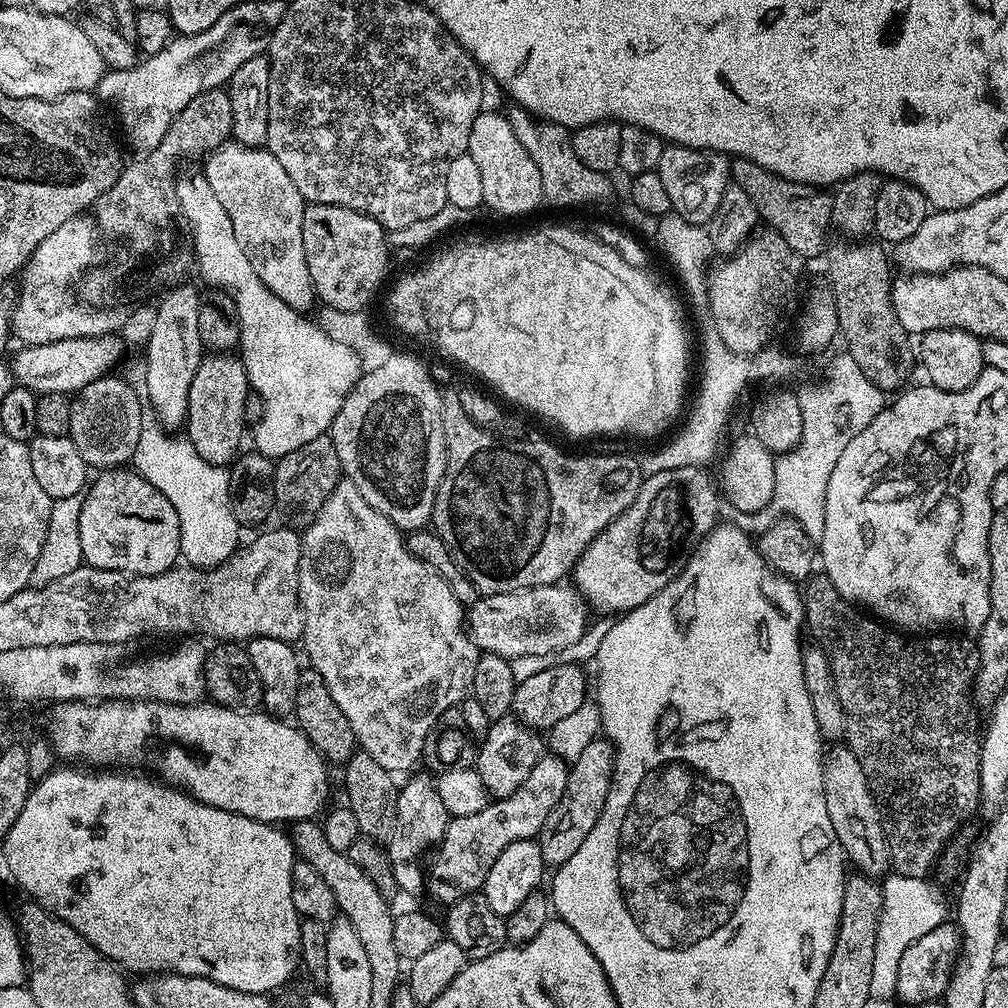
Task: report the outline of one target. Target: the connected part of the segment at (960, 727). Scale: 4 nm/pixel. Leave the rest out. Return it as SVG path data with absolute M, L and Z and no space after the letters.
M813 574L809 576L806 583L802 588L802 595L804 597L804 618L806 621L807 631L812 631L812 636L815 643L821 650L826 654L826 658L830 662L830 670L834 674L834 686L838 690L838 702L842 702L842 710L844 711L844 717L846 718L846 730L844 731L844 740L846 741L846 746L854 754L854 758L858 758L858 762L862 766L862 774L866 776L866 782L870 786L872 791L872 796L876 800L877 804L880 805L880 810L882 813L882 819L884 821L884 833L888 839L888 845L890 846L890 854L892 855L892 866L891 871L898 876L905 876L906 878L925 878L929 875L928 871L935 869L937 867L938 861L945 848L949 847L952 835L960 828L960 823L963 820L968 820L976 812L976 807L981 807L982 797L980 794L980 750L982 747L981 737L978 735L978 728L976 732L976 716L972 713L972 708L974 709L974 685L976 683L976 671L980 668L980 655L976 649L976 640L972 638L965 638L960 634L932 634L927 638L928 640L916 640L920 638L913 638L908 634L901 634L899 631L893 630L891 627L885 626L881 621L873 618L867 611L857 608L855 605L849 603L848 600L843 600L838 594L838 590L834 590L834 584L830 582L828 576L823 574Z

